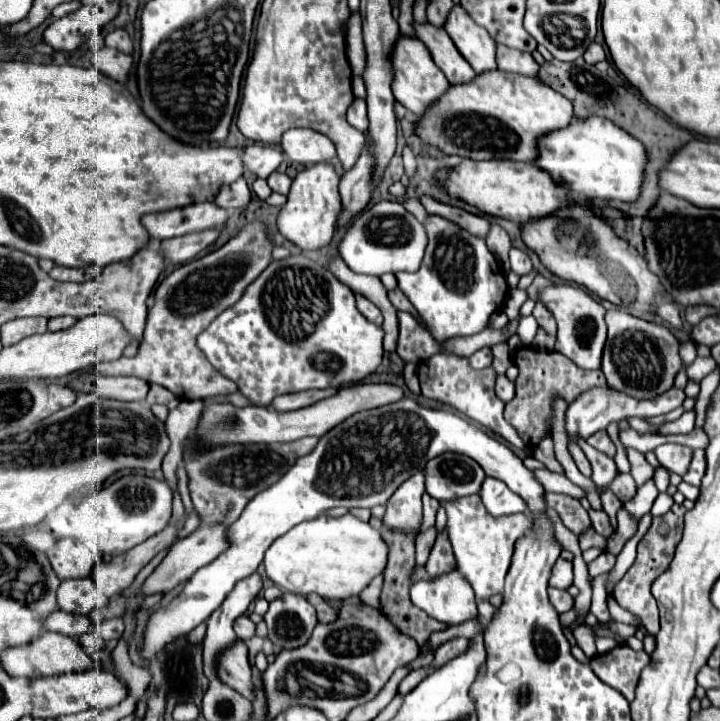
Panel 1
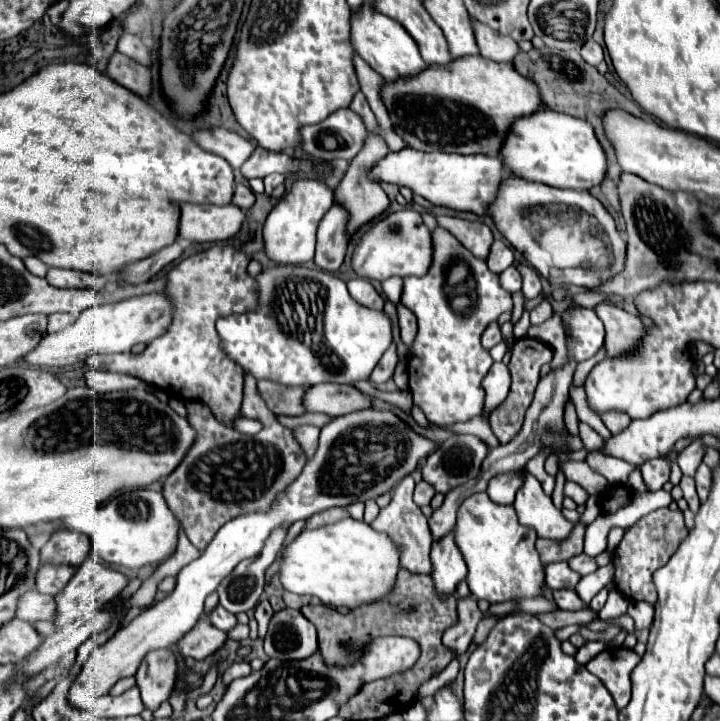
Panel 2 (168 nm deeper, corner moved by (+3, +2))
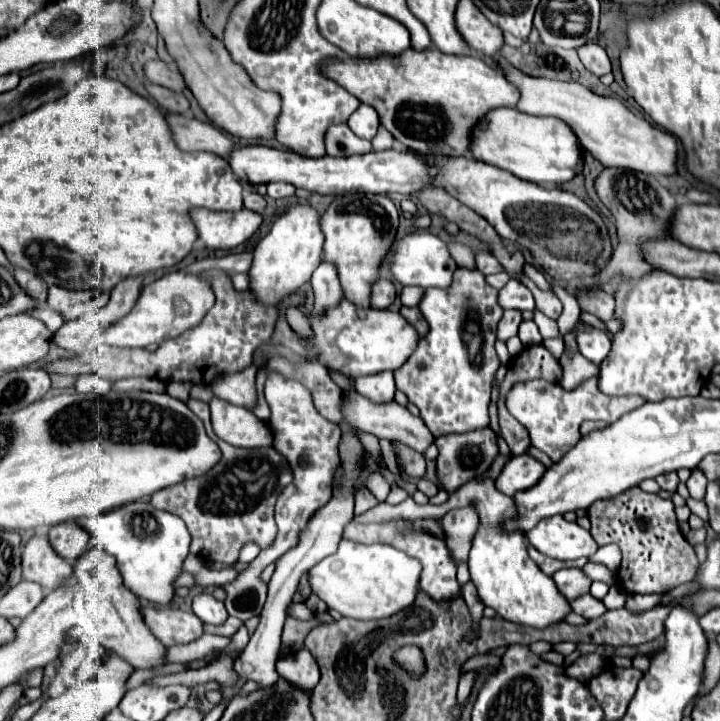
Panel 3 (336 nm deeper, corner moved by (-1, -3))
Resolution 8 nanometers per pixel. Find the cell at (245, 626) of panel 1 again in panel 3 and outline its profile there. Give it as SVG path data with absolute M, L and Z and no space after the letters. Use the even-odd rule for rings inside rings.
M207 593L197 595L193 599L193 611L207 625L223 625L225 619L229 617L225 605Z

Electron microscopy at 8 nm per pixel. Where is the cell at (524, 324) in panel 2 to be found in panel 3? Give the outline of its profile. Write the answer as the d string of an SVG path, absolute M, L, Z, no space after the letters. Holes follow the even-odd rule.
M509 279L509 283L499 291L499 305L503 309L535 309L535 299L531 295L531 291L517 279Z

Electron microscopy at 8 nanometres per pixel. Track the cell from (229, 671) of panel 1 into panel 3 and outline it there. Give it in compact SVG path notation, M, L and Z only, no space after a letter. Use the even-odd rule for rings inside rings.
M145 607L143 617L151 633L165 645L187 645L203 635L203 623L195 613L187 613L173 607Z

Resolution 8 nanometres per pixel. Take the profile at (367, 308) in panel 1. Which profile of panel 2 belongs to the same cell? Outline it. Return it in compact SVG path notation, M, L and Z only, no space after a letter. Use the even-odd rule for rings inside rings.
M355 278L347 282L349 286L349 294L363 306L367 308L375 308L375 310L383 310L385 298L373 288L371 282L365 282L365 278Z

